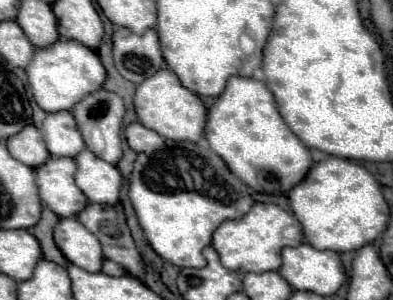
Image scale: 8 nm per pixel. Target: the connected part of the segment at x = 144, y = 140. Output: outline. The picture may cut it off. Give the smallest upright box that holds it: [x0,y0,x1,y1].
[125,123,165,153]

